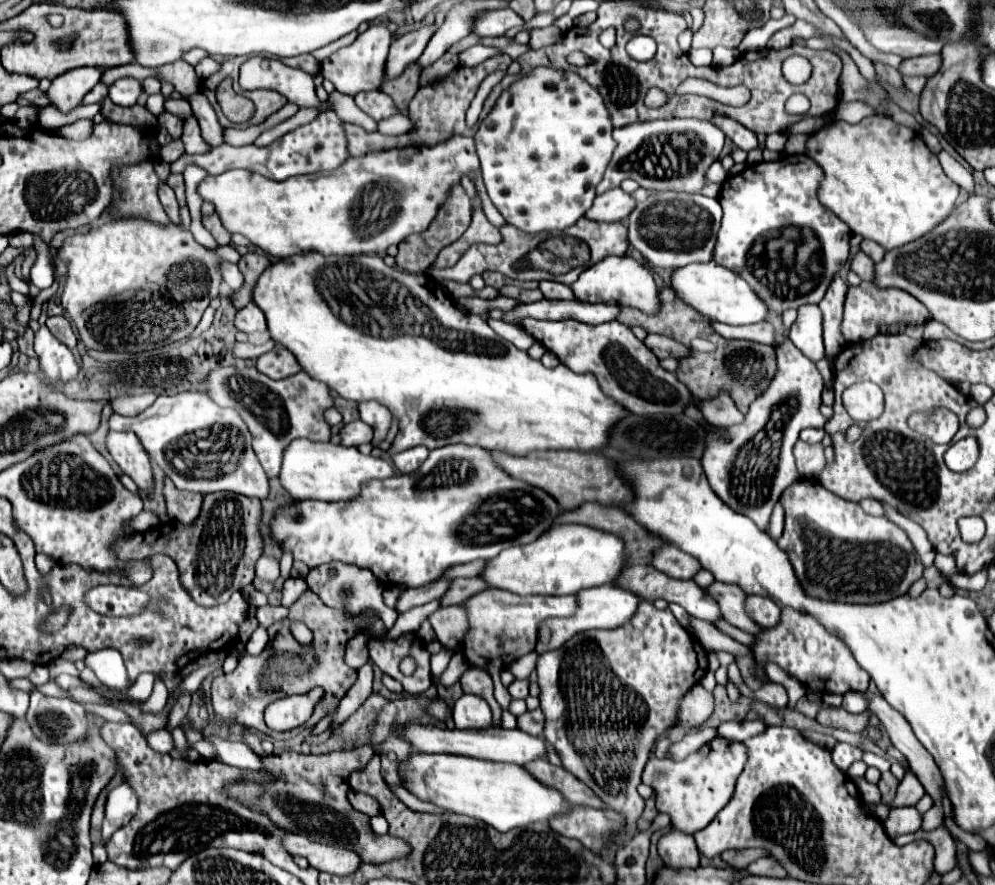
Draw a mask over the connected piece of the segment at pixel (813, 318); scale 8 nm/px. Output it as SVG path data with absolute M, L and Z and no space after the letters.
M802 305L792 325L790 339L814 363L826 357L822 343L822 313L818 305Z

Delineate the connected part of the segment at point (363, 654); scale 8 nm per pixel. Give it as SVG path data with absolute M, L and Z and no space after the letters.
M356 635L346 645L346 663L354 669L360 669L368 661L368 635Z

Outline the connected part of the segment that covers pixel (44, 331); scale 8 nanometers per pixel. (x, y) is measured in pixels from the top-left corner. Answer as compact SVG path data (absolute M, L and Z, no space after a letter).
M46 325L40 327L34 339L34 351L40 359L40 369L44 371L44 377L48 383L54 381L70 381L78 375L80 367L72 355L72 351L60 343Z

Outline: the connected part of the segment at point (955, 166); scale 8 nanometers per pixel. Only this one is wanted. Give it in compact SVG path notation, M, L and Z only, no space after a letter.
M940 151L938 153L938 161L940 161L940 165L942 165L942 169L944 169L944 173L954 181L954 183L958 183L962 189L966 189L970 195L974 193L974 177L972 177L972 173L968 171L968 169L964 169L952 155L948 155L946 151Z

